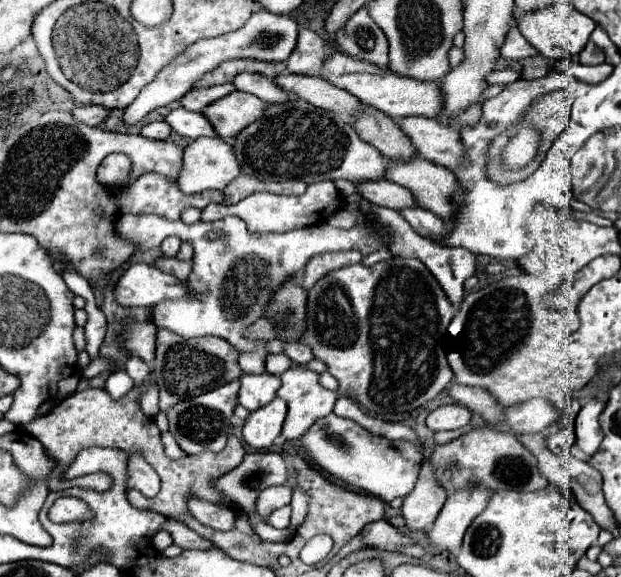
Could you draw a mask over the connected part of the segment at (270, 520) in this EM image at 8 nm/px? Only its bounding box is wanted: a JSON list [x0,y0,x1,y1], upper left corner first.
[266,505,290,529]

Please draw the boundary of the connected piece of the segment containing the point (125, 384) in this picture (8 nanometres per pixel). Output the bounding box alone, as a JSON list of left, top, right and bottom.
[104,371,134,400]

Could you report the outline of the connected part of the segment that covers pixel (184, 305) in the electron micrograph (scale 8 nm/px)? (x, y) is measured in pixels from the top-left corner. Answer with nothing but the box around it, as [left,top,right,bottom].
[118,215,388,375]

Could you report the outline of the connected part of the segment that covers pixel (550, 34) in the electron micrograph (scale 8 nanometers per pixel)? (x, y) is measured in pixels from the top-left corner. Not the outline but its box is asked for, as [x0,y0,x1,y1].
[518,3,596,61]

